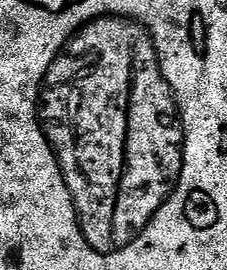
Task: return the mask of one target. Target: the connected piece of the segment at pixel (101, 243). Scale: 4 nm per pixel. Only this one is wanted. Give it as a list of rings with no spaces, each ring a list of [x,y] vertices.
[[[101,16],[100,19],[93,20],[90,24],[82,25],[82,31],[66,43],[62,53],[52,62],[52,66],[42,82],[42,91],[38,98],[38,114],[36,119],[42,125],[42,133],[46,135],[46,140],[54,150],[54,157],[58,159],[58,169],[62,172],[64,182],[72,194],[72,202],[78,215],[80,230],[84,234],[88,246],[92,246],[92,250],[97,252],[115,251],[114,239],[112,238],[112,218],[116,214],[118,188],[122,184],[122,171],[126,168],[126,115],[130,109],[130,79],[132,78],[132,62],[134,61],[132,46],[134,45],[134,37],[136,35],[136,28],[134,29],[133,27],[135,28],[135,25],[129,19],[121,16]]]

